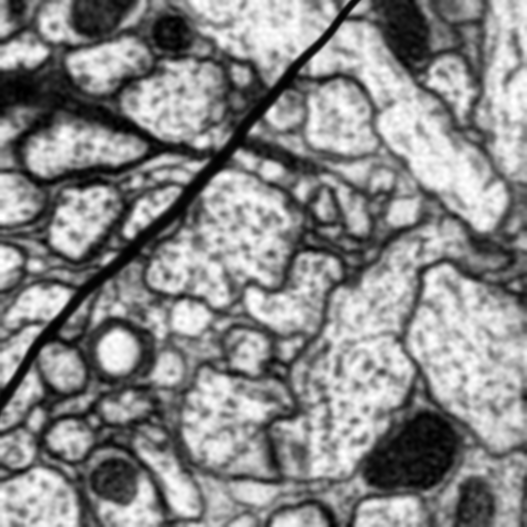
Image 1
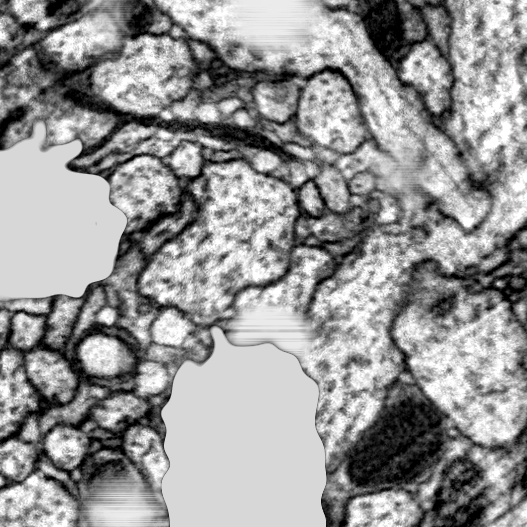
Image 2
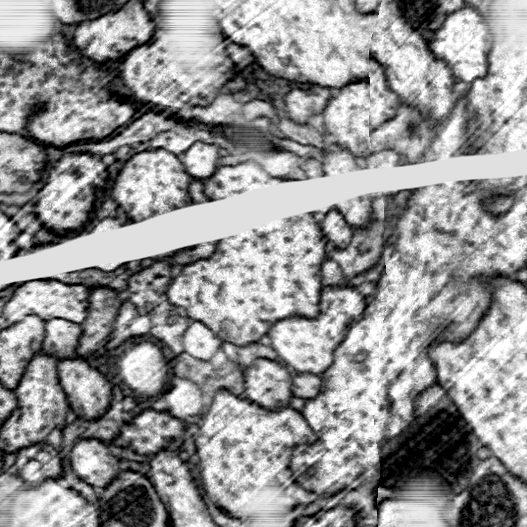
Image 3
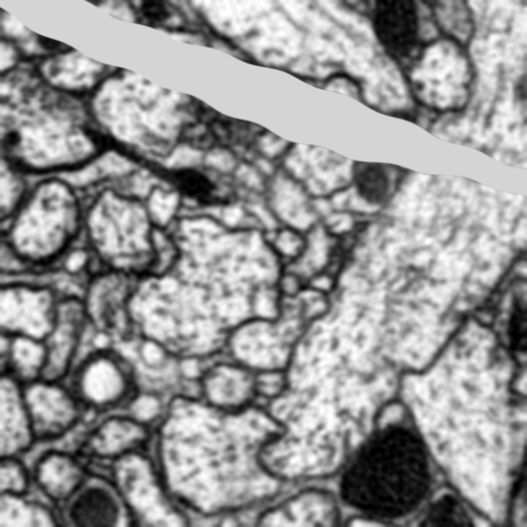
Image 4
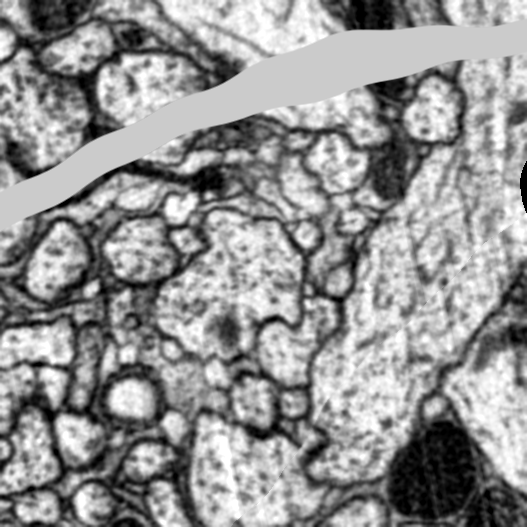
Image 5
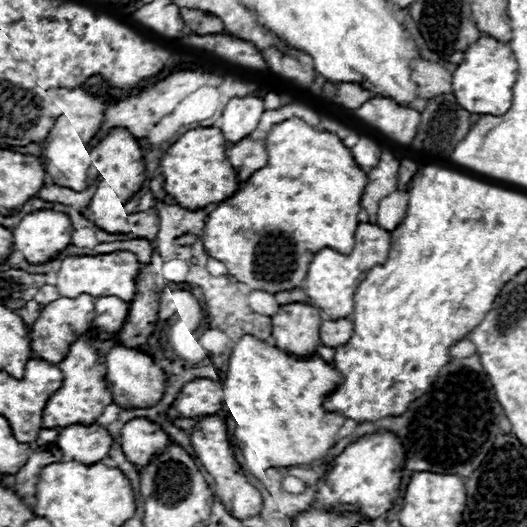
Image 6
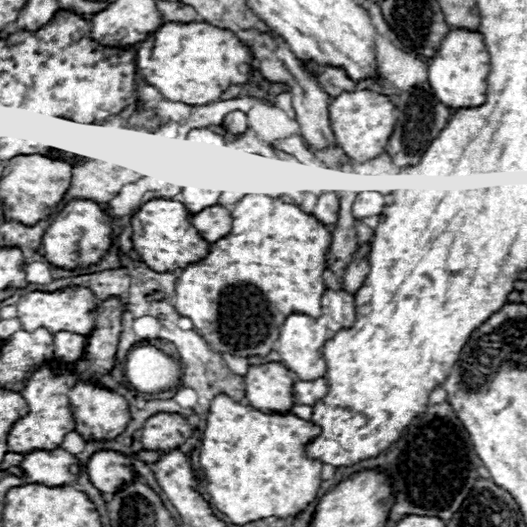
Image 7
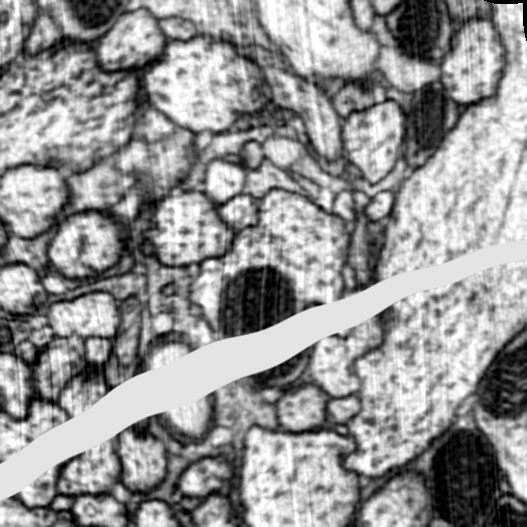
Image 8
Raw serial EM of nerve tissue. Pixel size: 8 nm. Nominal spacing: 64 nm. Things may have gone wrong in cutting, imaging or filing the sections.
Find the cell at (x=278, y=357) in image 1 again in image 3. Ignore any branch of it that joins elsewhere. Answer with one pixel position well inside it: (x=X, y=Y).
(x=307, y=387)

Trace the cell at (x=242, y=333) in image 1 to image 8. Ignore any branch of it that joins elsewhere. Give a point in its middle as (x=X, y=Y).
(x=302, y=409)

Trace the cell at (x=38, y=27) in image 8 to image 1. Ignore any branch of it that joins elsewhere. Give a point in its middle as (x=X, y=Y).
(x=26, y=52)

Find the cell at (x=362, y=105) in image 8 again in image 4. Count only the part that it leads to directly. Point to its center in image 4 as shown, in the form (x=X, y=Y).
(x=274, y=143)

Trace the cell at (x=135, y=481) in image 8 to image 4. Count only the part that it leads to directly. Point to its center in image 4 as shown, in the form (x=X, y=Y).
(x=51, y=410)

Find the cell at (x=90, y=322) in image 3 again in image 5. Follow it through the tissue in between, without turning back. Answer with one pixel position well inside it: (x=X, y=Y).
(x=91, y=346)

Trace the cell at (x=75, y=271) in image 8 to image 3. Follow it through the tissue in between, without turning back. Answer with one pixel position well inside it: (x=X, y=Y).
(x=76, y=184)

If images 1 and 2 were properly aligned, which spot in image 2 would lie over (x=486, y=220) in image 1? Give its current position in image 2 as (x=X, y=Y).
(x=473, y=222)

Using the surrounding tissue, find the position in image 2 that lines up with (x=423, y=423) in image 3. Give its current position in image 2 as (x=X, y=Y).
(x=394, y=411)

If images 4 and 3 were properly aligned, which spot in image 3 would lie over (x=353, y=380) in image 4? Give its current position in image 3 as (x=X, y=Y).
(x=392, y=368)

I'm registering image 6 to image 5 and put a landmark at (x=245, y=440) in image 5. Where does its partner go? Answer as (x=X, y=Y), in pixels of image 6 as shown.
(x=281, y=360)

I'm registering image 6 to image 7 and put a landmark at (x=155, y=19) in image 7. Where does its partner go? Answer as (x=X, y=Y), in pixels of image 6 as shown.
(x=181, y=28)

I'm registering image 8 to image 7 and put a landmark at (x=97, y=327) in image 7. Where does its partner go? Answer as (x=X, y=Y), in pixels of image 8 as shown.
(x=118, y=328)

